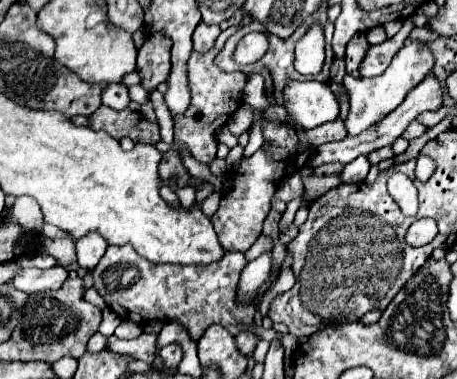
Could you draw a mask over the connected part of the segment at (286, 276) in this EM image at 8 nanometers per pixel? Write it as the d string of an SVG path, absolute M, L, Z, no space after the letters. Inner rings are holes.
M286 251L286 257L276 284L274 288L265 295L262 303L259 306L259 310L262 316L267 316L270 303L274 297L288 291L295 284L295 276L289 267L291 266L291 263L292 256L288 251Z

